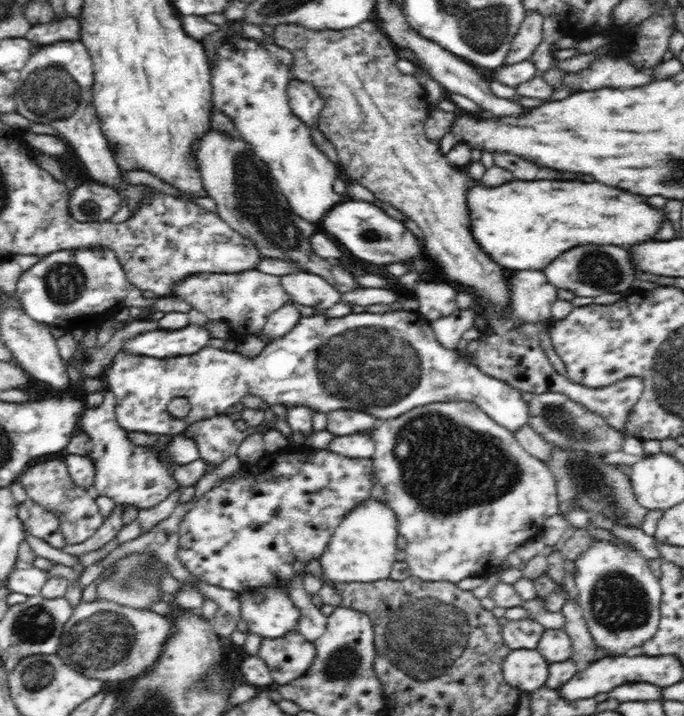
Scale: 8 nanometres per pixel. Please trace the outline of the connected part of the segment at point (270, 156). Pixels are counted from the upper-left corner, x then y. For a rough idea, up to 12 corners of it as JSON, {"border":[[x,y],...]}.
{"border":[[230,34],[213,106],[278,182],[322,222],[346,194],[290,108],[291,67]]}

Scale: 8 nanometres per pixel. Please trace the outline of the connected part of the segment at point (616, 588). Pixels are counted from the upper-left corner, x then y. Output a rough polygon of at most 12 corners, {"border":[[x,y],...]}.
{"border":[[594,537],[578,603],[610,658],[654,638],[663,590],[639,550]]}

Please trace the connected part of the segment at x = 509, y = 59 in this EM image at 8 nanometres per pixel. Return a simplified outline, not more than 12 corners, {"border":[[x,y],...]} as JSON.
{"border":[[528,12],[503,64],[530,60],[542,42],[544,16]]}

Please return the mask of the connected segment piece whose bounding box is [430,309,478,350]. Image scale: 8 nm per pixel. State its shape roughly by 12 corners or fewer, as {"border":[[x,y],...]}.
{"border":[[458,309],[430,322],[444,348],[456,350],[474,327],[477,309]]}

